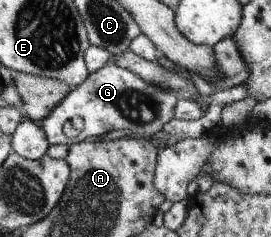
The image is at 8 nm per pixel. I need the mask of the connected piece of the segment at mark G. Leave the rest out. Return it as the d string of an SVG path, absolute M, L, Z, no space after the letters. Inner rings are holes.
M109 61L97 71L89 73L83 83L71 87L71 91L51 108L51 113L39 124L49 146L59 143L70 146L109 131L124 129L131 133L130 137L149 140L175 117L176 101L171 93L144 83L130 71Z

